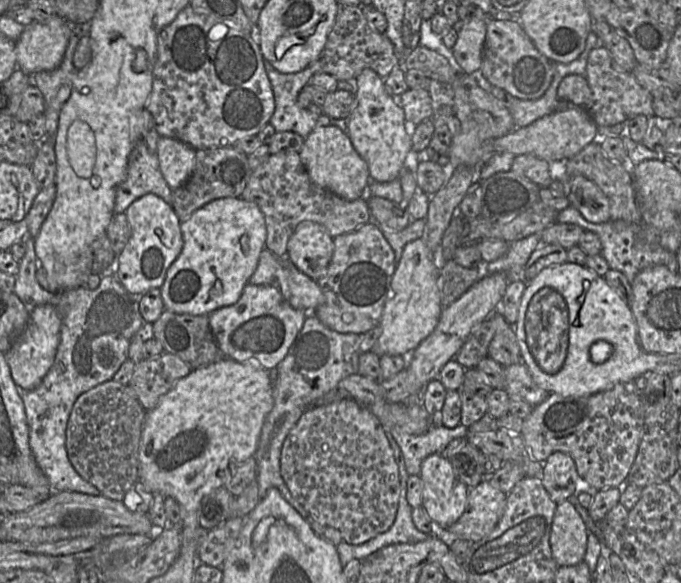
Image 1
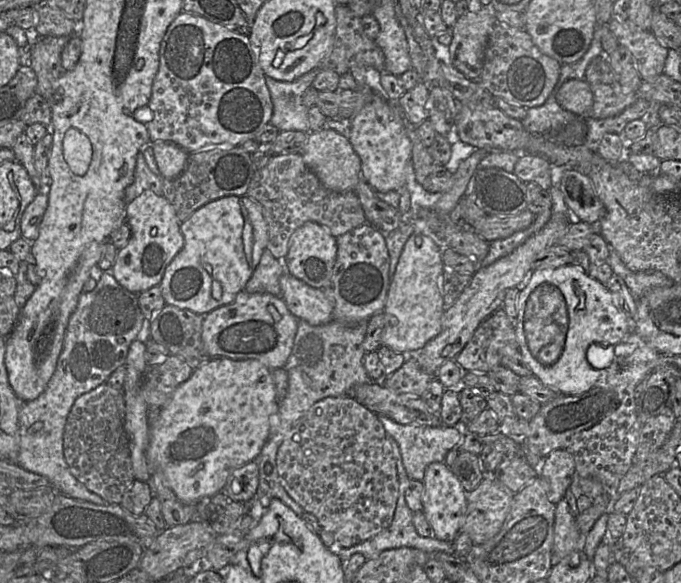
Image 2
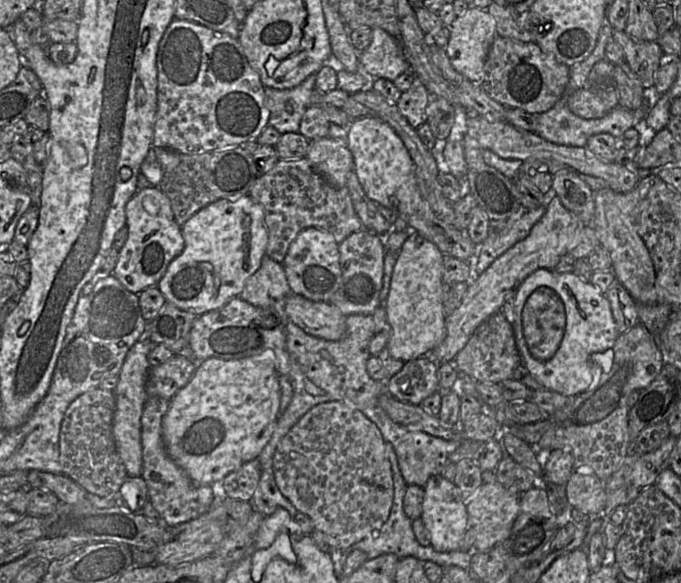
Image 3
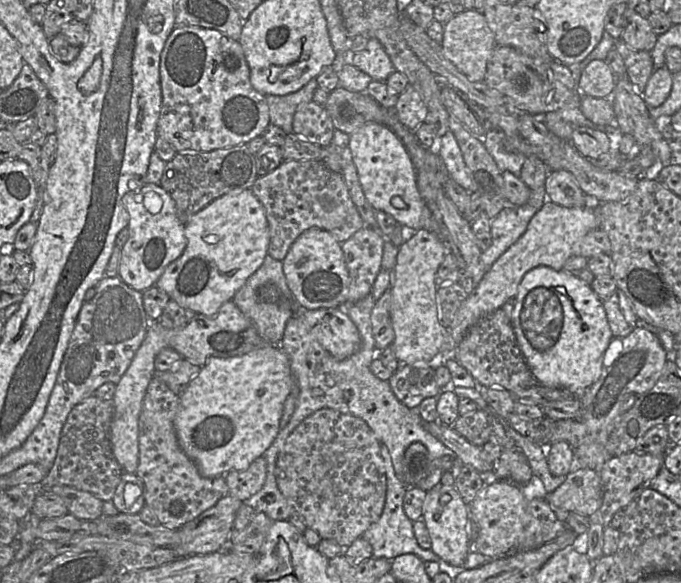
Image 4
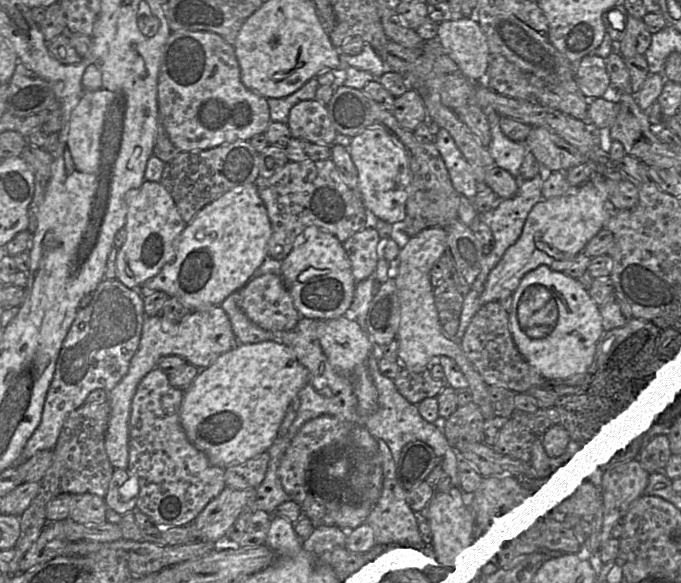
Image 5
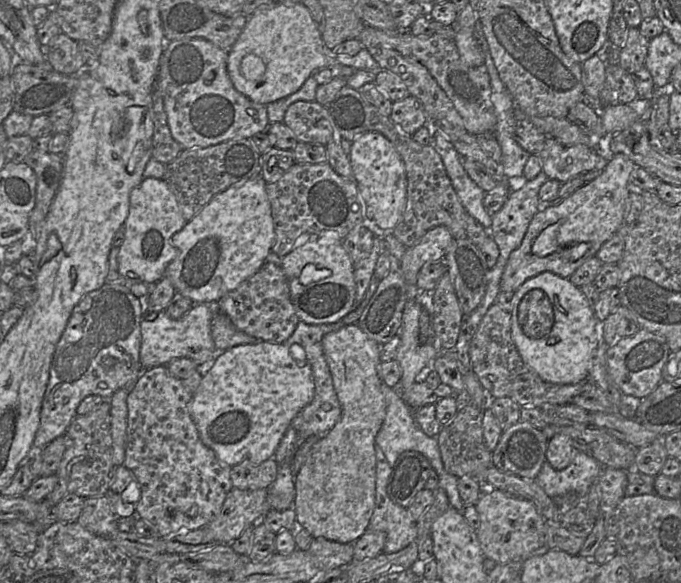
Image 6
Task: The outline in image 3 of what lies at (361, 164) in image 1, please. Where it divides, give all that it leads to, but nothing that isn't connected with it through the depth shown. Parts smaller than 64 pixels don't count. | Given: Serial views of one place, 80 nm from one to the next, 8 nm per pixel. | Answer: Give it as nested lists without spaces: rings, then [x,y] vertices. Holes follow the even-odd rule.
[[[330,136],[312,139],[309,143],[306,158],[310,161],[313,169],[335,188],[346,186],[348,174],[354,170],[354,159],[348,148],[347,140]]]

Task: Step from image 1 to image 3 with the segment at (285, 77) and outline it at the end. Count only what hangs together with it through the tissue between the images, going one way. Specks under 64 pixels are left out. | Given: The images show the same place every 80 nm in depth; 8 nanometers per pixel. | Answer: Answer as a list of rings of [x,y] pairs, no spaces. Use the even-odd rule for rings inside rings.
[[[316,74],[309,75],[300,84],[288,89],[264,87],[265,105],[270,111],[269,125],[281,134],[299,132],[303,114],[310,104]]]

